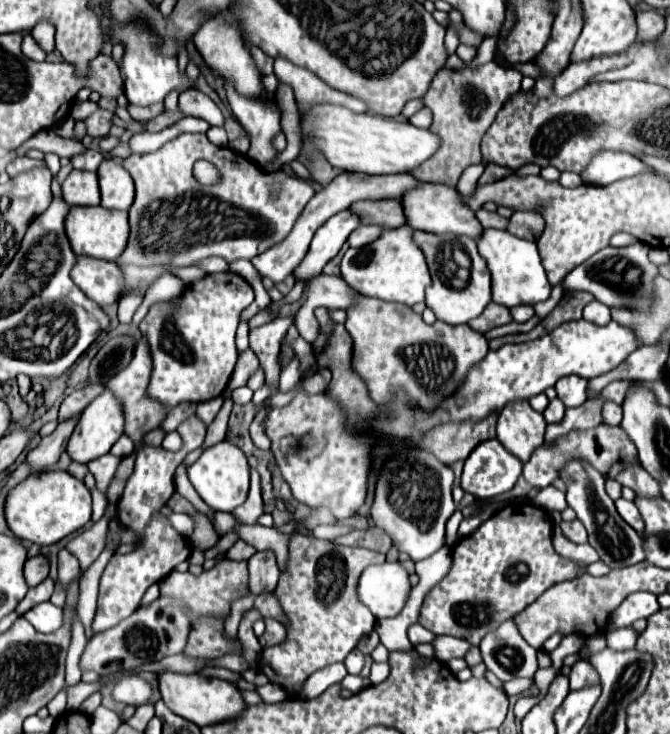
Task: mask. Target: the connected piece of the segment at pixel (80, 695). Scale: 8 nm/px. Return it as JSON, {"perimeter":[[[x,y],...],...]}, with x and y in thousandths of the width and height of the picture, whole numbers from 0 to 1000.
{"perimeter":[[[119,928],[116,933],[99,936],[99,939],[101,939],[101,969],[116,969],[119,960],[122,960],[137,944],[143,944],[143,941],[152,939],[152,933]]]}

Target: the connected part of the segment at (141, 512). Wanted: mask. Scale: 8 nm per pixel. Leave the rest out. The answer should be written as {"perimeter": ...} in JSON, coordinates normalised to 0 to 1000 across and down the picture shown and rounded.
{"perimeter":[[[293,565],[275,571],[266,584],[272,595],[269,614],[248,614],[242,609],[206,609],[200,644],[194,647],[188,666],[176,683],[176,710],[185,718],[200,721],[209,729],[209,745],[188,756],[167,756],[164,767],[158,770],[152,786],[149,786],[149,808],[146,808],[146,830],[137,849],[140,862],[173,854],[182,843],[194,841],[206,827],[209,816],[218,808],[218,802],[236,792],[242,792],[266,767],[278,764],[284,759],[287,743],[284,737],[269,729],[245,702],[239,702],[239,693],[248,688],[248,683],[260,672],[260,642],[272,631],[272,625],[296,612],[307,593],[307,576],[296,571]]]}

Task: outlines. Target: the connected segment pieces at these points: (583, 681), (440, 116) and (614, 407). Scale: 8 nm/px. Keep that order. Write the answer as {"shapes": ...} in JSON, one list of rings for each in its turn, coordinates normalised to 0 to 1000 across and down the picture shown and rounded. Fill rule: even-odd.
{"shapes":[[[[866,898],[851,911],[851,939],[869,939],[872,933],[878,933],[878,928],[890,928],[890,917],[878,901]]],[[[740,83],[713,89],[707,94],[657,94],[657,99],[651,99],[645,108],[639,127],[630,132],[630,140],[648,154],[642,176],[660,187],[663,198],[654,203],[654,208],[648,208],[648,214],[633,219],[627,230],[618,230],[615,238],[627,241],[627,247],[681,252],[684,241],[699,225],[719,219],[716,189],[737,168],[752,140],[776,124],[776,110],[779,102],[770,94],[746,91]]],[[[901,546],[901,552],[899,552],[899,576],[901,579],[925,579],[928,568],[927,552],[916,546]]]]}

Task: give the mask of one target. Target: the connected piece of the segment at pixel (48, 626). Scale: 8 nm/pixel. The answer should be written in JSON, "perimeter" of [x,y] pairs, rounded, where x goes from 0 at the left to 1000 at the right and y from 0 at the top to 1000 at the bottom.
{"perimeter":[[[75,819],[48,827],[36,841],[60,862],[81,862],[81,860],[87,860],[93,854],[93,830],[78,824]]]}

